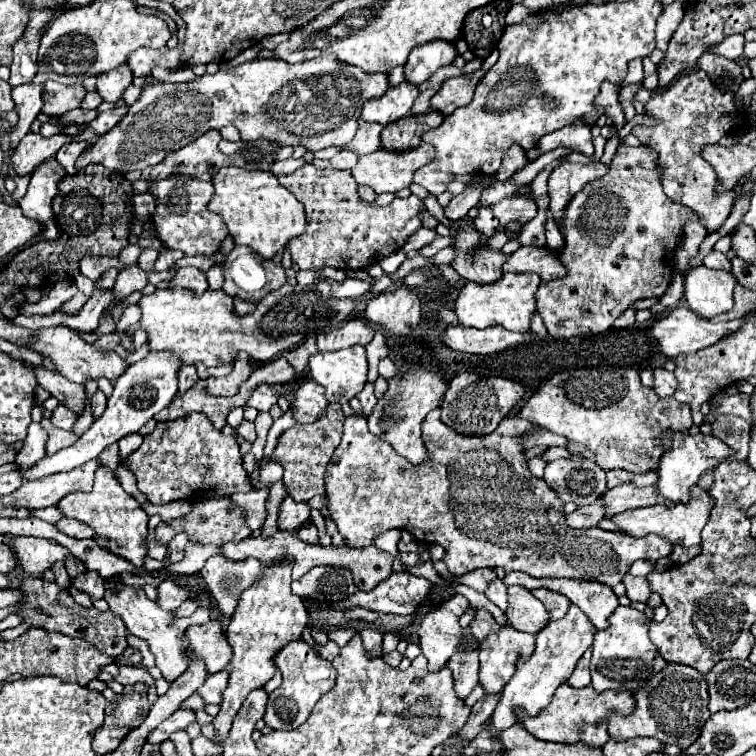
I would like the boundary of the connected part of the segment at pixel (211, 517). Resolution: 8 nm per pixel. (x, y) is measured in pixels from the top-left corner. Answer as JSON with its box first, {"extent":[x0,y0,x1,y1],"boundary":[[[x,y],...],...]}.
{"extent":[155,498,251,546],"boundary":[[[211,498],[211,500],[203,500],[199,504],[193,506],[193,510],[179,520],[173,520],[173,524],[165,524],[161,522],[155,530],[155,540],[159,544],[169,544],[171,538],[179,532],[185,532],[189,536],[189,542],[199,542],[199,544],[215,544],[221,546],[225,542],[239,542],[251,535],[251,530],[243,520],[243,514],[237,510],[235,504],[229,502],[229,498]]]}

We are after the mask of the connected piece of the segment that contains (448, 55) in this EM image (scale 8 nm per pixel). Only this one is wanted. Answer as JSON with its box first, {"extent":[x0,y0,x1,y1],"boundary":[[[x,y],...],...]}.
{"extent":[403,40,457,86],"boundary":[[[433,40],[433,42],[417,46],[415,50],[411,50],[411,56],[407,58],[407,64],[403,66],[405,82],[415,86],[423,84],[439,68],[451,64],[455,56],[457,56],[455,46],[445,40]]]}

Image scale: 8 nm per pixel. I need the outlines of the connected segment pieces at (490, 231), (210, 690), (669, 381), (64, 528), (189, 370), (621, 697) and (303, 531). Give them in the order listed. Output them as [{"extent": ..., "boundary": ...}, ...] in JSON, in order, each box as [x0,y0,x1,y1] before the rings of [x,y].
[{"extent":[473,206,499,236],"boundary":[[[479,206],[479,214],[475,216],[473,224],[475,224],[475,228],[477,228],[479,232],[483,232],[485,236],[493,236],[493,234],[499,230],[499,222],[495,220],[491,208],[487,208],[487,206]]]},{"extent":[197,670,229,704],"boundary":[[[221,670],[219,674],[211,674],[205,684],[197,690],[205,704],[221,704],[223,700],[223,690],[227,688],[227,680],[229,680],[229,672],[227,670]]]},{"extent":[653,368,677,396],"boundary":[[[655,368],[655,384],[653,390],[659,396],[673,396],[673,392],[677,390],[677,380],[673,376],[673,372],[667,372],[665,368]]]},{"extent":[57,518,91,540],"boundary":[[[61,518],[57,524],[57,530],[71,536],[71,538],[77,538],[77,540],[83,540],[83,538],[91,538],[91,526],[79,522],[79,520],[71,520],[71,518]]]},{"extent":[179,366,197,394],"boundary":[[[183,366],[179,372],[179,394],[187,392],[187,388],[193,388],[197,382],[197,370],[195,366]]]},{"extent":[521,648,635,746],"boundary":[[[589,648],[583,656],[581,656],[581,660],[578,661],[575,672],[569,676],[567,684],[561,684],[561,686],[557,688],[557,692],[555,692],[555,696],[553,696],[553,702],[551,702],[547,708],[543,708],[543,712],[541,712],[539,716],[527,716],[527,714],[521,716],[521,724],[523,724],[533,736],[537,736],[539,740],[561,742],[561,744],[577,744],[577,742],[583,742],[583,744],[587,744],[587,746],[603,746],[603,744],[607,742],[607,716],[609,716],[609,712],[619,712],[621,716],[629,716],[629,714],[635,710],[635,698],[633,698],[631,692],[607,690],[607,692],[597,694],[597,692],[593,690],[593,686],[587,686],[587,684],[591,682],[591,678],[589,678],[591,651],[592,648]]]},{"extent":[297,524,319,544],"boundary":[[[313,524],[301,526],[301,528],[299,528],[299,532],[297,532],[297,536],[299,536],[301,540],[309,542],[309,544],[317,544],[317,542],[319,542],[319,538],[317,538],[317,528],[315,528]]]}]

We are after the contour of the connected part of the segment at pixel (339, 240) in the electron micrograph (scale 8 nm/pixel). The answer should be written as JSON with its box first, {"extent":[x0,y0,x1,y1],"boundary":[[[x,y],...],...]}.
{"extent":[279,166,427,270],"boundary":[[[301,166],[293,174],[279,176],[279,182],[305,206],[307,230],[291,238],[287,248],[301,270],[321,270],[325,266],[363,270],[373,262],[399,250],[405,240],[421,228],[419,212],[427,210],[417,196],[395,198],[389,206],[363,206],[357,198],[357,182],[349,170]]]}

